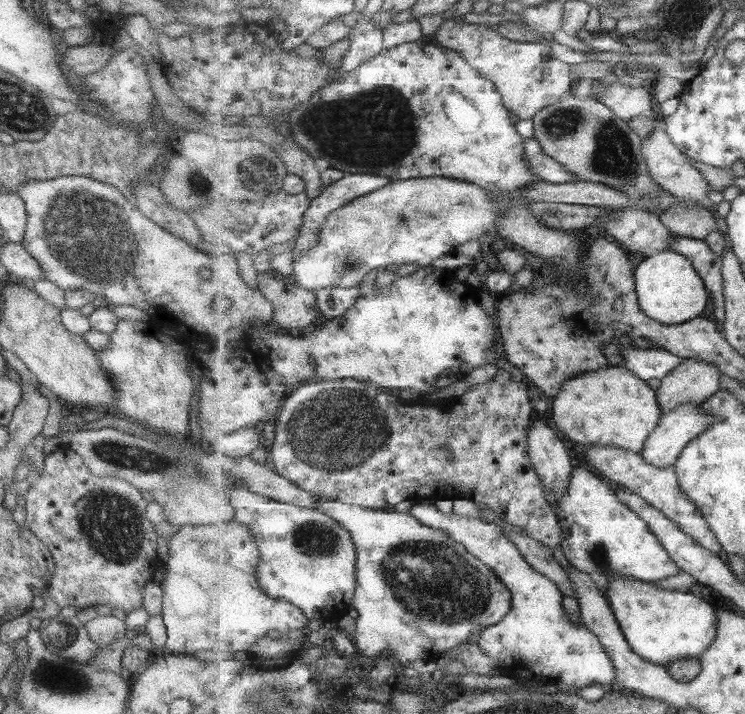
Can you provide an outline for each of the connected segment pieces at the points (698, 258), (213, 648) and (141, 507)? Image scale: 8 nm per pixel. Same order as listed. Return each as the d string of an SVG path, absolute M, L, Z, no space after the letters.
M675 235L672 238L670 249L680 254L686 255L695 263L696 270L707 284L708 290L712 292L715 303L714 313L717 322L725 324L727 322L727 298L725 295L724 258L712 250L704 239L688 238Z
M234 520L227 524L187 525L169 540L168 547L168 562L163 564L166 572L161 583L161 615L167 628L164 652L192 656L249 657L252 646L268 637L272 630L278 630L285 636L308 626L310 618L302 608L286 599L271 598L264 592L257 576L262 552L252 530L243 523Z
M69 446L60 447L46 457L44 470L40 472L40 475L32 479L28 492L22 496L21 502L23 502L28 512L25 527L34 533L53 555L56 570L54 570L55 572L53 573L51 582L47 586L48 596L52 598L62 610L64 608L69 608L72 612L76 612L88 606L92 607L98 604L106 604L106 606L110 606L114 609L119 608L125 613L129 613L142 607L144 588L153 581L153 577L162 563L157 552L157 540L159 537L157 536L155 526L152 522L149 522L147 518L148 501L142 497L142 493L140 492L140 489L132 486L132 484L124 479L94 475L92 471L88 470L82 457L78 453L72 451Z

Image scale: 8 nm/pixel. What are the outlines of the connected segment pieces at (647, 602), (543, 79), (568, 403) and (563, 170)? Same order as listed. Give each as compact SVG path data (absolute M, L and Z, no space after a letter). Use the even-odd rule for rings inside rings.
M609 577L607 596L614 607L624 633L633 650L641 658L670 667L672 662L700 659L706 662L711 647L718 638L718 608L692 590L663 590L654 583L627 577Z
M463 18L448 19L445 20L441 25L441 29L436 33L436 41L438 44L462 54L471 66L480 70L484 78L496 83L498 90L503 94L505 106L511 113L518 115L520 120L533 119L544 108L561 102L572 90L572 84L574 84L576 79L573 66L568 64L568 62L562 62L562 60L554 58L546 44L508 40L508 38L498 34L494 25L466 23Z
M610 366L580 374L580 378L570 378L564 384L563 392L553 402L553 418L558 430L564 437L570 436L572 441L594 446L616 446L642 453L651 434L660 426L664 411L660 405L659 394L644 378L634 374L623 366Z
M538 139L526 140L526 157L532 171L545 182L560 185L581 181L574 171L570 171L566 165L548 155Z

